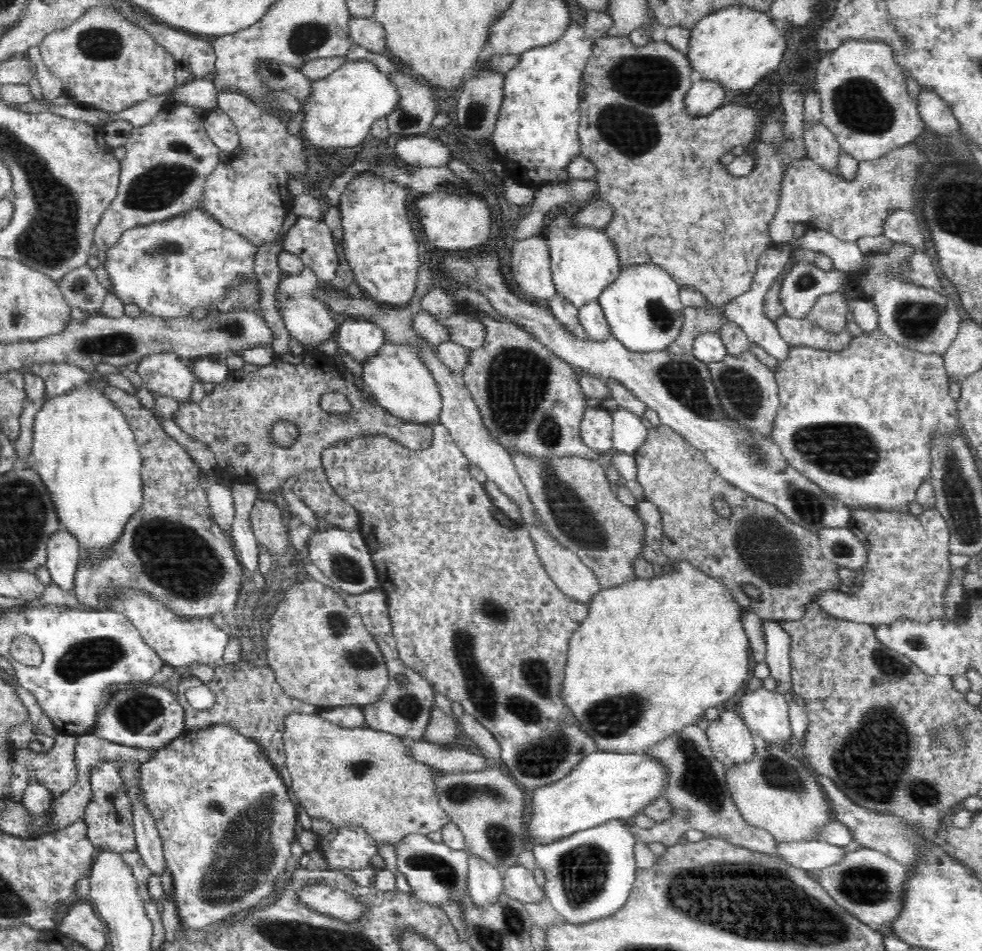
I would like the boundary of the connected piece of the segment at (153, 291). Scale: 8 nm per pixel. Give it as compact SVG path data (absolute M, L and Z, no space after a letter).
M200 206L198 212L190 212L190 216L180 215L178 220L166 220L166 224L147 224L146 228L142 228L142 225L138 225L138 228L129 228L122 233L122 236L119 236L117 243L106 251L106 260L103 266L108 271L113 293L122 300L122 303L134 304L140 309L142 314L166 318L166 321L168 321L176 317L189 316L200 305L215 304L216 301L222 301L226 288L230 288L236 280L242 280L244 276L253 277L254 256L256 256L257 250L258 247L250 243L248 239L242 238L242 235L231 231L230 228L222 227L218 220L210 218L210 215L206 214L206 211L202 210L202 206Z

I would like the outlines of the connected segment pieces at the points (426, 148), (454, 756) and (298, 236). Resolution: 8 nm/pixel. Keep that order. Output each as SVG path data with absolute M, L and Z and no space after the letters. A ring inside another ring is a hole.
M410 135L400 138L396 145L398 160L412 166L447 166L452 158L452 147L440 140L433 140L424 135Z
M406 741L412 757L434 769L442 772L474 772L484 769L491 762L484 756L478 755L464 748L441 748L440 745L430 741Z
M300 216L286 233L283 250L297 255L316 273L320 282L336 278L339 247L334 245L332 232L323 219Z

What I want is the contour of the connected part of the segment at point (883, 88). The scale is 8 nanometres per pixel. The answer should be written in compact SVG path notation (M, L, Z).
M850 39L820 57L815 74L820 94L821 123L834 134L841 150L856 160L872 160L892 149L916 142L926 127L909 94L902 68L894 62L890 44L880 40Z

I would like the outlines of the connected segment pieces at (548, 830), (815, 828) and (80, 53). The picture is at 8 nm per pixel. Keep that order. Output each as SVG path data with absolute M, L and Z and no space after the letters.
M596 751L585 756L570 774L557 782L532 790L532 820L526 828L530 842L552 844L575 832L609 822L626 822L664 797L669 786L668 769L646 753Z
M755 735L754 758L750 762L734 764L726 770L727 788L743 820L751 826L767 830L778 842L801 842L815 839L819 841L818 832L824 825L834 821L831 807L827 803L819 781L804 767L803 758L795 758L786 751L782 744L766 742Z
M114 7L86 9L70 26L47 34L40 42L39 49L49 72L62 82L64 95L76 99L81 106L99 108L108 113L120 112L176 88L177 61L174 57L156 43L148 31L130 23L130 20Z

